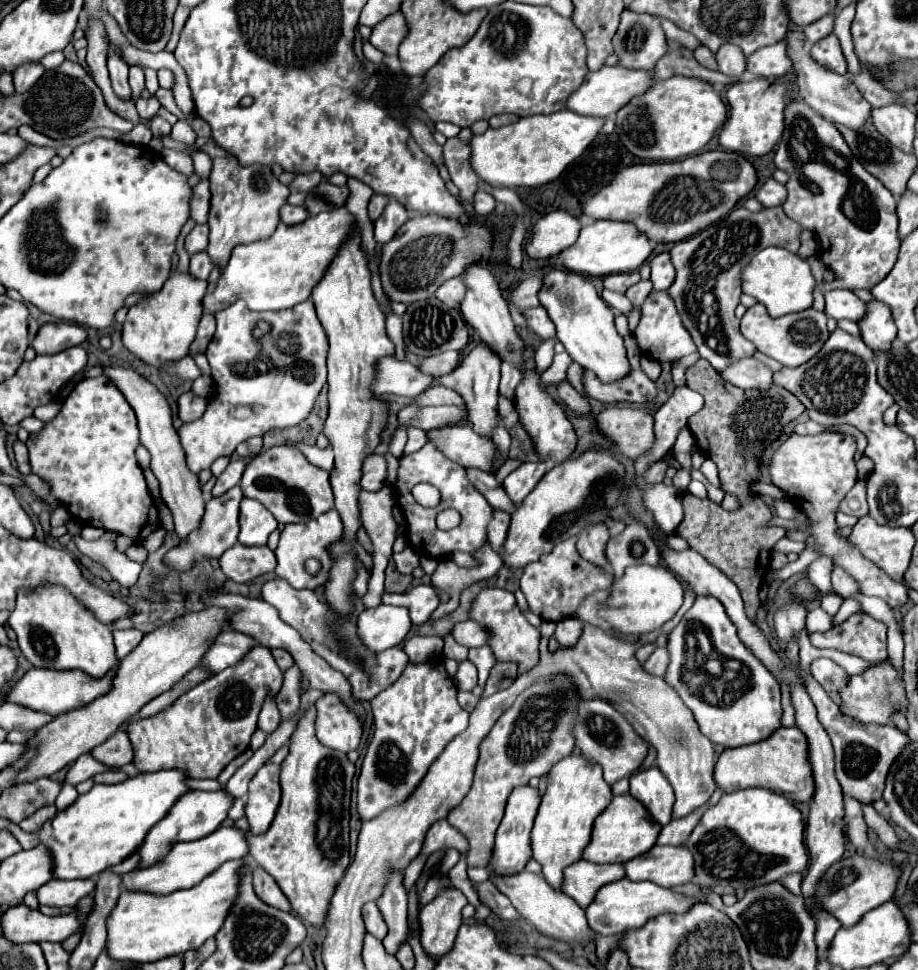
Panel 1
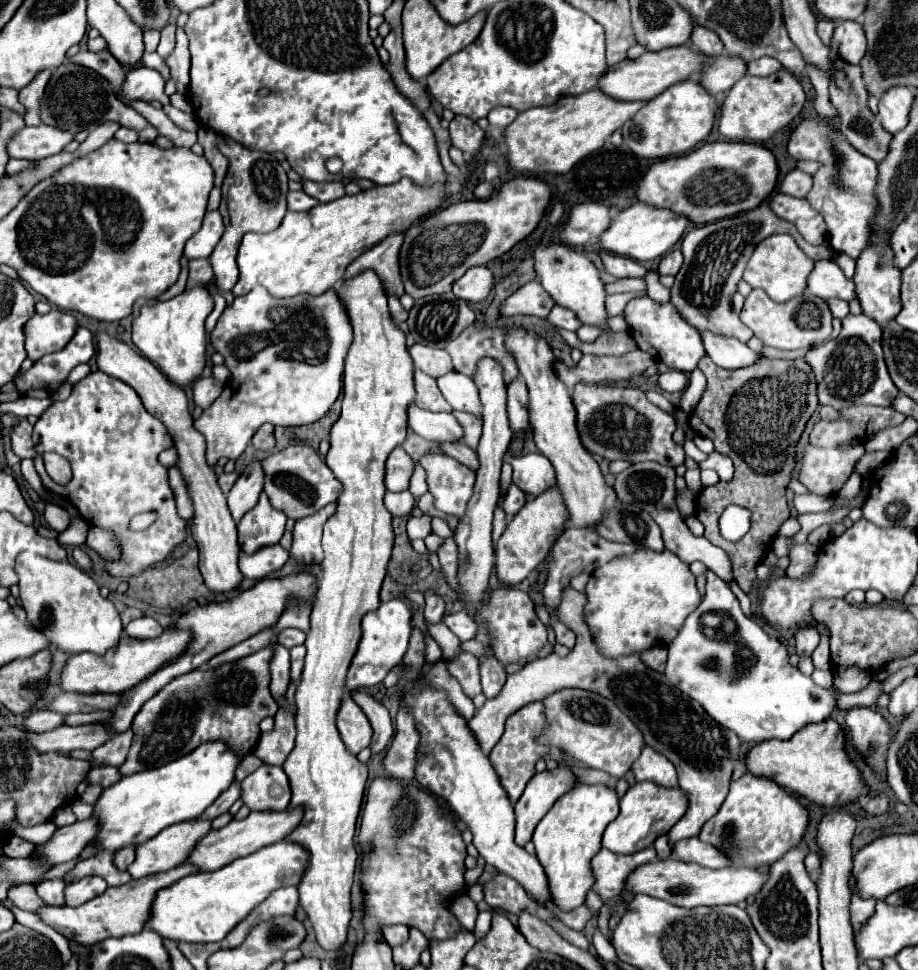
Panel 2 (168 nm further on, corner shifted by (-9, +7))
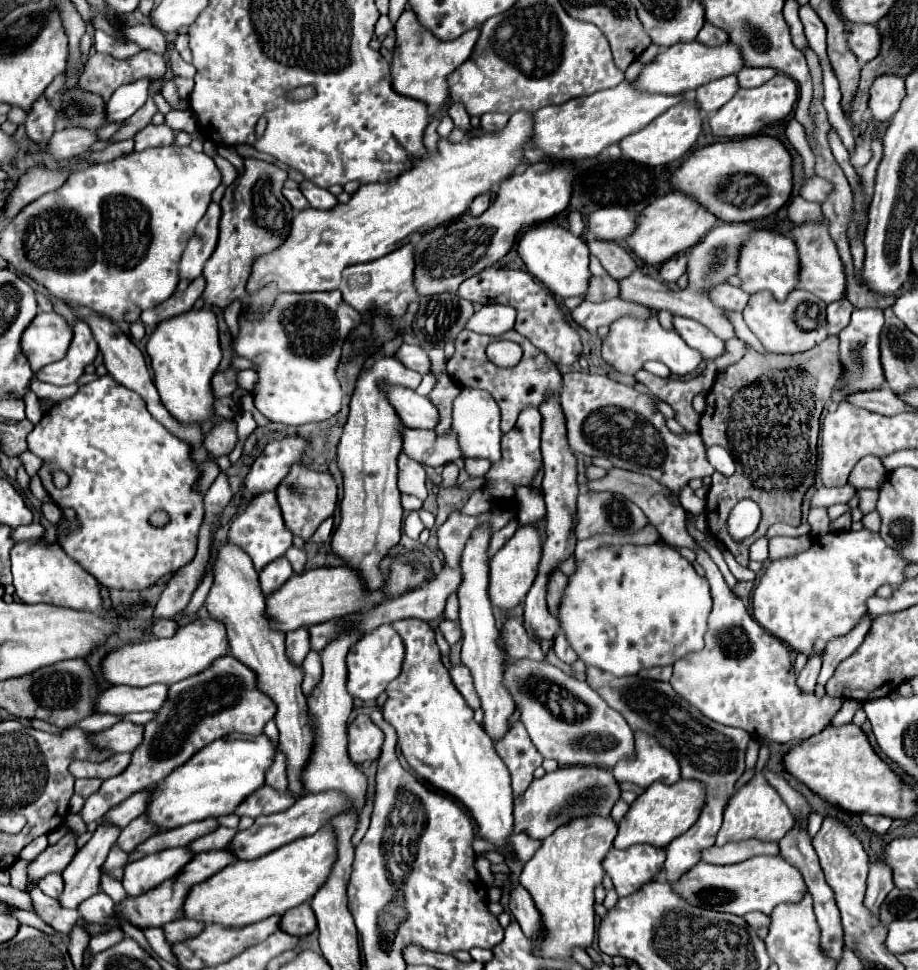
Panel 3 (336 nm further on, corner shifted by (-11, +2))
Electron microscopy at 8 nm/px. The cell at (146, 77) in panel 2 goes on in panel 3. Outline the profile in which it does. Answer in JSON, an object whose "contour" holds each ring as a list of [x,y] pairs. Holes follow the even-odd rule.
{"contour":[[[144,77],[138,79],[134,83],[122,85],[108,101],[106,111],[108,111],[108,121],[110,123],[122,123],[124,119],[128,119],[130,115],[134,115],[134,111],[138,111],[150,97],[150,85],[156,79]]]}

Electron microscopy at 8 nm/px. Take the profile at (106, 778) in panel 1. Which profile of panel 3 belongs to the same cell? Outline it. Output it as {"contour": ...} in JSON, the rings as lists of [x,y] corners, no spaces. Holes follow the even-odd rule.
{"contour":[[[76,779],[76,793],[82,797],[90,797],[102,785],[100,779]]]}

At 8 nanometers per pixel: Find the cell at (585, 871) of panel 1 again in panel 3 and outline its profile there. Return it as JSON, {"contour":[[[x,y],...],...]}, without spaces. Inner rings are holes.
{"contour":[[[634,845],[626,851],[610,849],[602,861],[602,867],[612,879],[618,897],[628,897],[660,871],[664,857],[664,849],[656,849],[652,845]]]}

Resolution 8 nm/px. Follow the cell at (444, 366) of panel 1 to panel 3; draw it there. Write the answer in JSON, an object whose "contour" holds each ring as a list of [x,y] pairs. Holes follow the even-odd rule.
{"contour":[[[402,343],[402,347],[396,351],[396,357],[412,371],[418,371],[420,375],[426,375],[430,373],[430,359],[426,355],[424,349],[416,347],[416,345],[408,345],[408,343]]]}

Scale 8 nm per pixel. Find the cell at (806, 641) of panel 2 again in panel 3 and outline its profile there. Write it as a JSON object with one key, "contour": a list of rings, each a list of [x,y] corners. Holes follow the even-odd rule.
{"contour":[[[812,653],[812,655],[808,657],[806,667],[798,673],[798,687],[800,687],[802,691],[814,691],[818,673],[820,673],[820,653]]]}

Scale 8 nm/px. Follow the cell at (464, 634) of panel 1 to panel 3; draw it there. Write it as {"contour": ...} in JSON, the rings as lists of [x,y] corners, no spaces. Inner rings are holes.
{"contour":[[[444,619],[444,621],[440,621],[438,629],[444,633],[444,637],[446,637],[446,641],[448,641],[450,645],[454,645],[454,643],[458,643],[458,641],[462,639],[462,629],[460,629],[460,625],[458,625],[456,621]]]}

